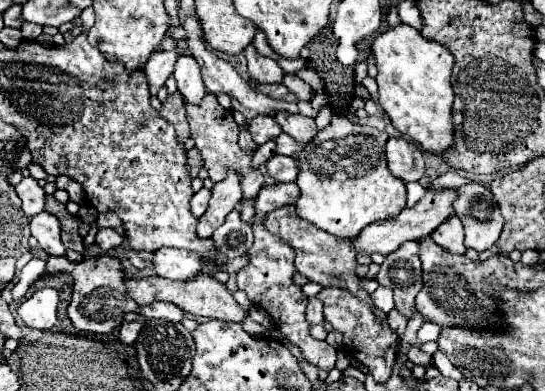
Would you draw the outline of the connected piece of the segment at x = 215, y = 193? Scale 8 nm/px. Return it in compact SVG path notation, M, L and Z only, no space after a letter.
M228 170L226 178L212 188L212 198L208 210L202 214L196 226L198 238L210 238L214 228L222 224L224 216L230 214L238 202L242 200L242 188L240 188L240 174L236 170Z

